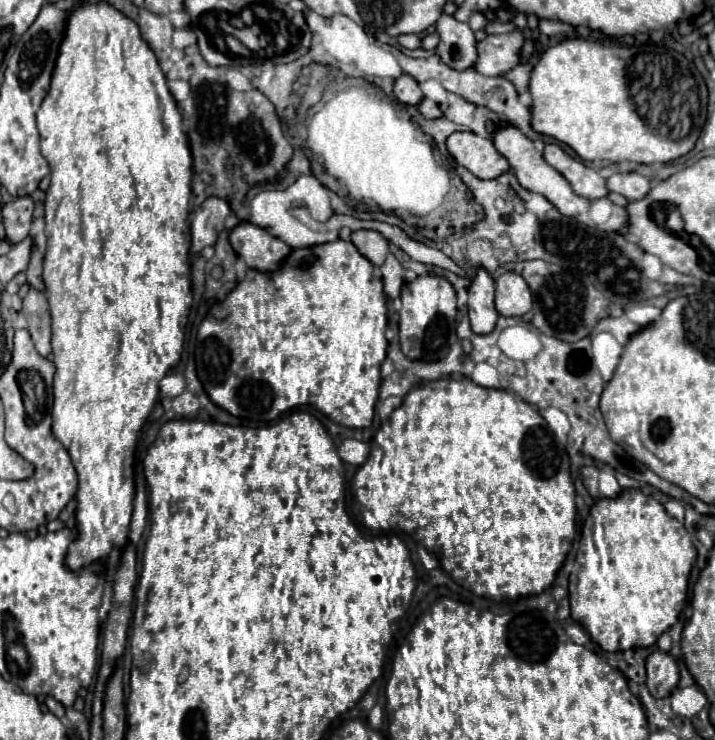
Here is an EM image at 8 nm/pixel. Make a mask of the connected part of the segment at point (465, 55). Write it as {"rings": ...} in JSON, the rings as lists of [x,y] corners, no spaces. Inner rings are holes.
{"rings":[[[444,14],[436,24],[436,32],[440,36],[436,54],[446,66],[454,70],[474,68],[474,62],[478,58],[478,42],[468,24],[456,22],[452,16]]]}

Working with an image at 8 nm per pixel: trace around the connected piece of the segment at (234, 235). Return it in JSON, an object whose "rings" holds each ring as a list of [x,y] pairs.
{"rings":[[[242,222],[236,228],[232,228],[230,232],[230,244],[234,248],[234,252],[254,270],[276,270],[280,260],[288,254],[288,246],[270,236],[268,232],[264,232],[262,228],[250,224],[250,222]]]}

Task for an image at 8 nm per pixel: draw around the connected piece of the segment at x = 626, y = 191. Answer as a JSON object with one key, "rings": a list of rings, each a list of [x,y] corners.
{"rings":[[[626,172],[626,174],[612,174],[608,180],[608,190],[624,196],[626,200],[640,200],[648,194],[648,178],[644,178],[638,172]]]}

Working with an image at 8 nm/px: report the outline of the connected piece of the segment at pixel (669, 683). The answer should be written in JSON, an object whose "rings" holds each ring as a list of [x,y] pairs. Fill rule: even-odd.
{"rings":[[[656,650],[646,658],[646,686],[654,698],[670,696],[678,678],[680,672],[670,654]]]}

